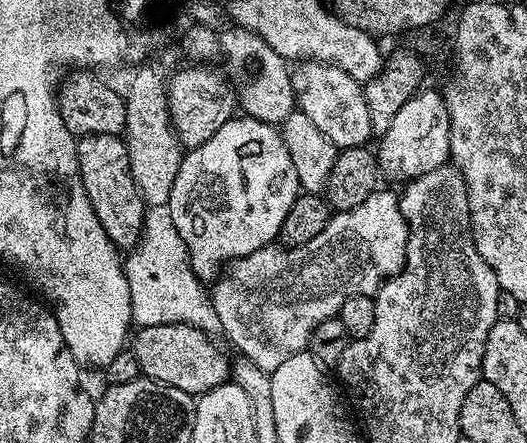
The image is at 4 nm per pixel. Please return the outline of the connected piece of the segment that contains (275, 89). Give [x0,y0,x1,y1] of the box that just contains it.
[226,29,296,125]

